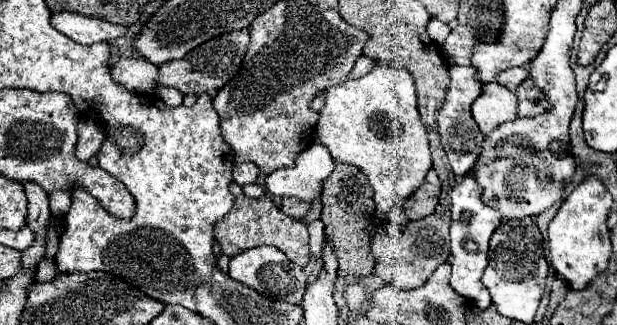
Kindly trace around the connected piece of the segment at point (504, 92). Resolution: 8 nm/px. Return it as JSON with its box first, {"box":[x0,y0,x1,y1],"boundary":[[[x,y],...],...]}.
{"box":[471,83,517,135],"boundary":[[[487,83],[471,107],[483,135],[489,135],[497,125],[517,117],[517,97],[499,83]]]}

